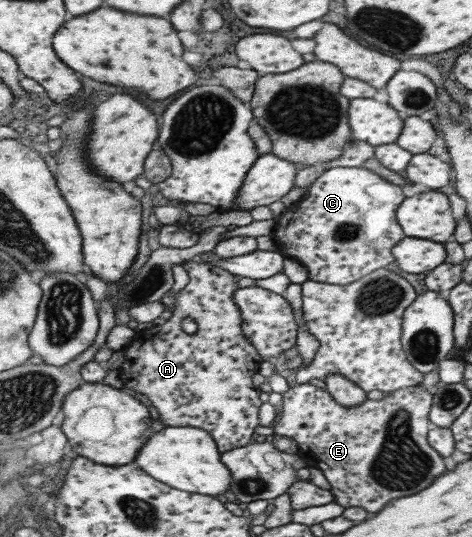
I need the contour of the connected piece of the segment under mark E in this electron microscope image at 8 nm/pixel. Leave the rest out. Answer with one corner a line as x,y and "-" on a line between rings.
297,383
297,386
289,388
285,393
282,393
282,410
278,414
276,421
273,423
272,430
273,435
281,435
283,437
289,437
297,443
297,454
309,467
315,467
321,471
324,475
327,483
329,483
329,491
332,493
332,497
335,499
334,502
338,503
343,509
346,507
362,507
369,513
377,513
383,509
383,505
391,499
397,499
397,497
403,497
403,495
413,495
425,487
432,485
432,481
443,475
445,470
445,463
443,463
443,457
441,457
428,443
426,440
426,433
433,427
429,421
428,412
431,408
432,395
423,389
422,386
410,386
402,387
402,389
395,391
387,391
389,394
384,396
380,401
370,401
365,399
363,404
355,407
343,407
335,403
333,399
325,389
313,386
308,383

